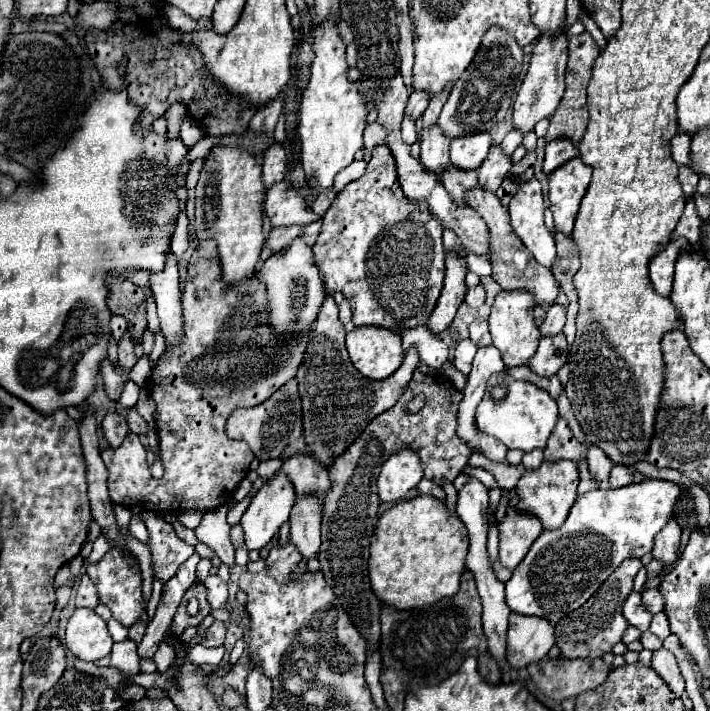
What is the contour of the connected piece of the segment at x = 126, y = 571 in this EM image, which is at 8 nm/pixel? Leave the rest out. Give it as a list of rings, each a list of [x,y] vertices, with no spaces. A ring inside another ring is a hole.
[[[111,547],[109,553],[107,553],[99,563],[87,567],[87,575],[89,575],[91,581],[95,583],[101,603],[111,609],[113,617],[115,617],[121,625],[125,625],[125,627],[135,625],[135,623],[141,619],[141,615],[147,611],[147,601],[145,601],[143,591],[141,591],[141,589],[143,589],[141,567],[139,567],[137,559],[129,557],[123,549]]]

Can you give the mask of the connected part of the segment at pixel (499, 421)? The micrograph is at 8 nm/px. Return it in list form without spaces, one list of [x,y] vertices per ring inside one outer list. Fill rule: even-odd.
[[[505,373],[491,375],[483,401],[477,407],[477,427],[481,433],[491,435],[507,445],[507,449],[545,449],[547,439],[559,421],[557,401],[543,389],[529,381],[515,381]]]

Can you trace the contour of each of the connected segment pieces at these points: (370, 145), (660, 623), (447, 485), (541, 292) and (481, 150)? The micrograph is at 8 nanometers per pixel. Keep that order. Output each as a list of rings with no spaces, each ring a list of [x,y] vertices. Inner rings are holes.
[[[369,123],[366,125],[363,139],[364,139],[364,148],[367,151],[373,151],[377,145],[381,145],[383,141],[385,141],[385,131],[381,129],[381,125],[379,123]]]
[[[657,613],[657,615],[653,615],[653,621],[651,621],[649,631],[651,631],[653,635],[657,635],[659,639],[665,639],[665,637],[669,637],[669,635],[671,635],[665,613]]]
[[[444,481],[442,487],[446,492],[445,503],[449,511],[454,513],[456,512],[456,502],[457,502],[457,493],[458,491],[452,484],[452,482]]]
[[[477,187],[475,191],[471,191],[467,195],[467,203],[479,211],[479,215],[483,217],[483,221],[489,227],[489,235],[491,235],[491,263],[493,263],[493,279],[503,287],[503,289],[519,289],[519,291],[529,291],[535,297],[537,305],[551,305],[559,293],[559,283],[555,281],[551,269],[543,267],[541,263],[535,263],[535,257],[523,247],[523,243],[519,243],[519,237],[515,235],[509,219],[507,219],[507,211],[501,205],[501,201],[495,197],[495,193],[485,191],[483,187]]]
[[[489,133],[453,139],[451,149],[449,149],[451,151],[451,165],[461,171],[475,171],[483,163],[483,159],[487,157],[489,147],[491,147]]]

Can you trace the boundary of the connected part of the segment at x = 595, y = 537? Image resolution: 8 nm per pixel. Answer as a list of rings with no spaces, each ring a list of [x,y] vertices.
[[[645,479],[621,489],[585,493],[575,501],[567,521],[559,529],[543,531],[537,537],[505,583],[509,609],[557,623],[581,607],[625,559],[651,553],[655,533],[675,517],[681,495],[683,489],[677,483],[663,479]]]

